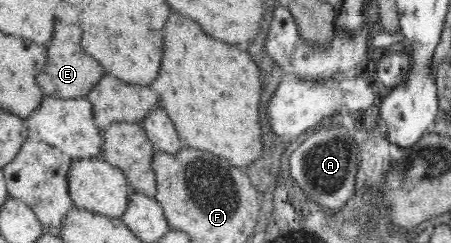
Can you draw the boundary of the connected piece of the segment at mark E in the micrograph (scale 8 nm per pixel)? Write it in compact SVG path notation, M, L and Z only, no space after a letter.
M56 19L53 31L54 39L51 39L47 48L47 57L42 70L35 75L36 82L42 86L44 94L54 94L60 98L86 98L86 95L106 72L104 67L94 58L82 59L82 56L89 56L80 47L82 31L78 27L64 25L60 19Z

